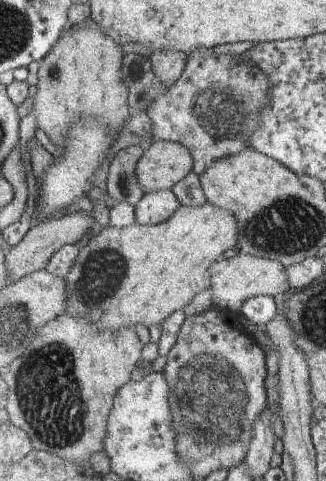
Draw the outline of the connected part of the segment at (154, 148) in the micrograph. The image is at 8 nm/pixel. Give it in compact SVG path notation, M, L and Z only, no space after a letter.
M154 139L140 162L137 177L146 193L173 189L193 168L193 154L182 143Z

